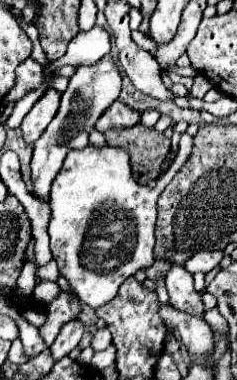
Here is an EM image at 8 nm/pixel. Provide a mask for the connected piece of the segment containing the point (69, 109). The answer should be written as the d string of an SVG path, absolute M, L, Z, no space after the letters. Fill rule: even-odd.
M94 65L78 67L78 71L70 79L66 93L62 95L56 117L52 119L44 135L34 143L30 169L34 181L34 195L38 199L46 203L50 201L50 187L62 167L66 153L72 149L84 149L88 145L88 133L94 129L94 123L104 113L104 109L108 109L114 103L114 99L118 99L118 95L120 95L120 71L116 67L114 69L96 69Z

